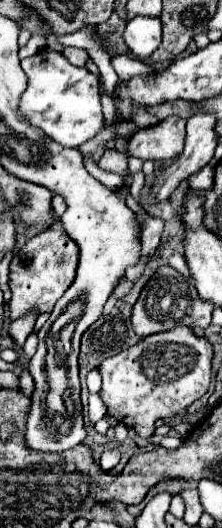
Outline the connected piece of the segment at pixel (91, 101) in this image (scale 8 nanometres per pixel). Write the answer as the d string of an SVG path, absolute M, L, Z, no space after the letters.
M48 48L24 58L22 70L28 76L28 88L20 98L20 112L46 136L54 138L62 146L78 148L104 130L100 78L96 74L88 72L86 68L72 66L66 62L62 52Z

